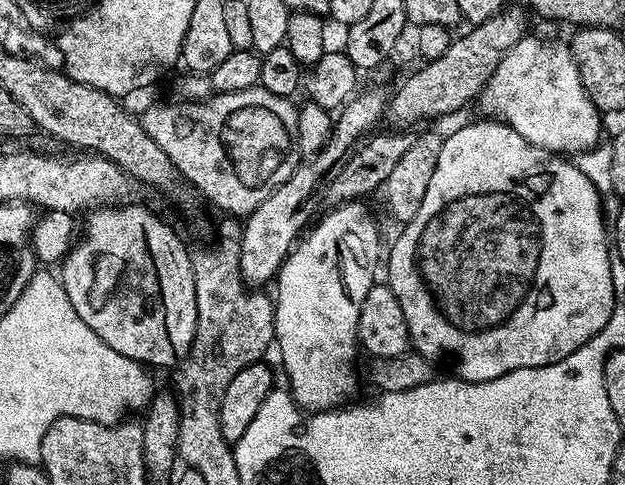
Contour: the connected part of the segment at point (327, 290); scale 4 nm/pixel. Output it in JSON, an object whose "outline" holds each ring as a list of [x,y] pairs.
{"outline":[[[356,201],[354,203],[343,203],[340,207],[330,208],[330,210],[326,212],[328,215],[325,216],[319,224],[316,222],[314,226],[296,242],[295,246],[291,248],[291,254],[288,255],[287,259],[283,262],[283,266],[279,268],[279,274],[277,276],[279,288],[273,291],[273,302],[275,305],[275,343],[277,344],[277,351],[279,347],[280,357],[283,358],[283,367],[287,370],[287,379],[291,382],[291,384],[289,384],[291,398],[307,413],[329,411],[332,407],[341,407],[350,404],[352,400],[356,398],[355,390],[359,387],[359,379],[355,376],[355,367],[351,364],[355,359],[355,351],[357,352],[357,348],[359,347],[357,317],[361,313],[361,305],[365,301],[365,293],[369,293],[369,289],[375,286],[377,282],[375,266],[377,266],[378,263],[380,266],[381,263],[381,251],[379,255],[379,227],[375,224],[374,217],[362,207],[363,205],[362,202]]]}

